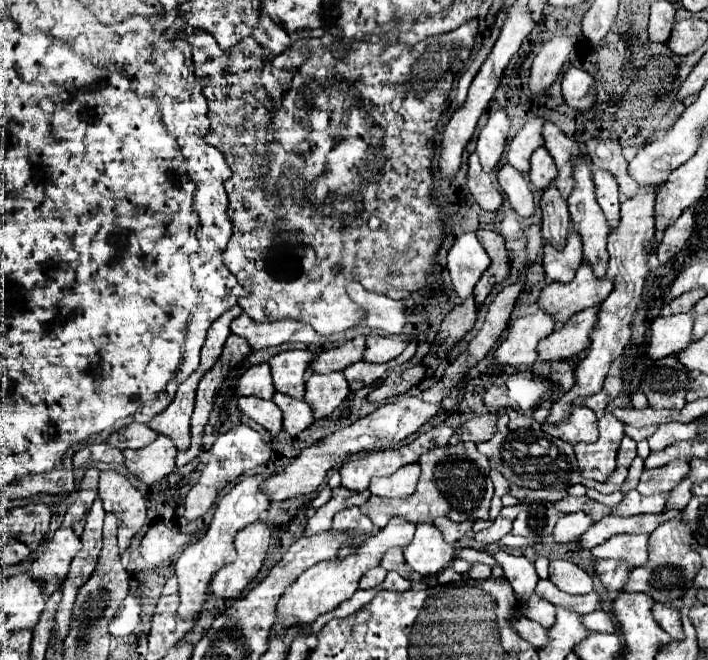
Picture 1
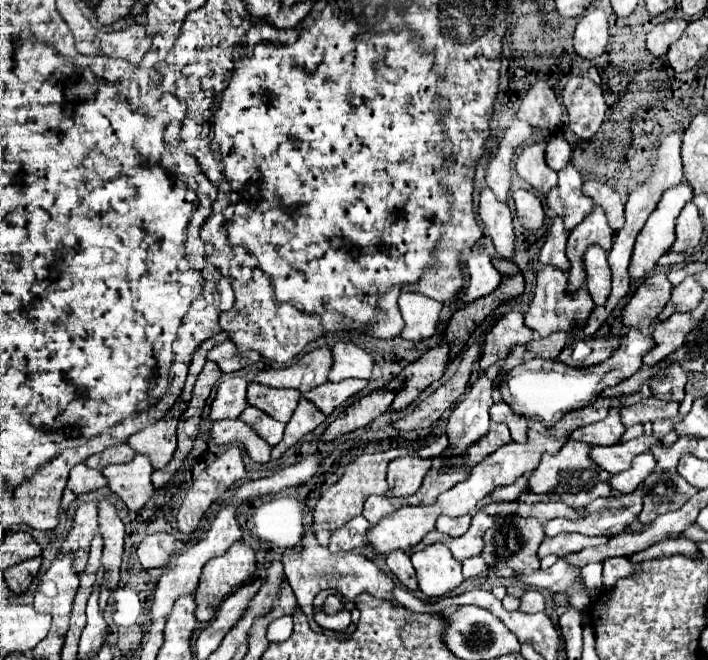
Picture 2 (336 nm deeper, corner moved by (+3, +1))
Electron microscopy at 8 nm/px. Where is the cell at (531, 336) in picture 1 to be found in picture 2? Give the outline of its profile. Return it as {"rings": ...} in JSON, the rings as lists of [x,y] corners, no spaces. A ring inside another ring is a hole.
{"rings":[[[498,362],[492,364],[488,370],[484,370],[482,376],[468,390],[468,396],[464,396],[450,414],[446,436],[458,454],[464,454],[470,444],[480,440],[488,432],[490,426],[488,408],[494,404],[492,400],[494,378],[500,374],[500,370],[502,364]]]}

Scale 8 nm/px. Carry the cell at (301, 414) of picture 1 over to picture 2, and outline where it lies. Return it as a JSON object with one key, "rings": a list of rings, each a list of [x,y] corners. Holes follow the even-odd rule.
{"rings":[[[248,406],[242,414],[240,414],[240,420],[252,424],[252,428],[256,428],[256,432],[270,444],[270,446],[276,446],[282,436],[284,436],[284,428],[286,424],[268,416],[266,412],[262,412],[260,408],[254,408],[254,406]]]}

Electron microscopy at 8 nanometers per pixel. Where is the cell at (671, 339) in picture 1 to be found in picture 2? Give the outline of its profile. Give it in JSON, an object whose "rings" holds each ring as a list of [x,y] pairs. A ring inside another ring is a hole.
{"rings":[[[632,328],[626,336],[622,336],[622,342],[616,348],[616,352],[600,364],[594,364],[590,368],[572,368],[572,366],[566,366],[556,360],[534,358],[534,360],[528,360],[524,364],[516,366],[514,370],[510,370],[502,378],[498,392],[500,392],[502,400],[512,408],[514,414],[524,416],[528,420],[530,418],[540,420],[544,426],[554,426],[564,414],[594,404],[596,396],[604,388],[616,386],[624,378],[630,378],[632,374],[636,374],[642,366],[642,358],[652,348],[654,348],[654,338],[650,334],[644,334],[638,328]]]}

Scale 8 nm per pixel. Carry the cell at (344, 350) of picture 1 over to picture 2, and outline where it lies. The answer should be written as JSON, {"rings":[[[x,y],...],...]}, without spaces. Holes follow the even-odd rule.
{"rings":[[[324,346],[308,352],[288,368],[262,370],[252,380],[276,388],[294,388],[306,394],[308,390],[328,382],[330,370],[332,370],[332,352],[328,346]]]}

